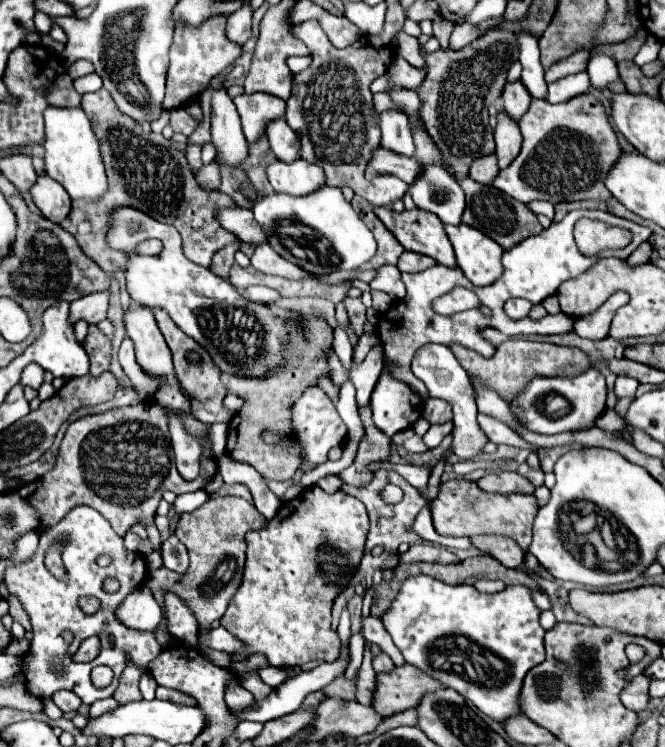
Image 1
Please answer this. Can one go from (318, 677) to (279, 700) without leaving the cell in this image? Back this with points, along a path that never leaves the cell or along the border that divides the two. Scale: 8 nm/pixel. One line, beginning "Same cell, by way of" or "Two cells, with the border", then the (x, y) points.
Same cell, by way of (292, 694)

